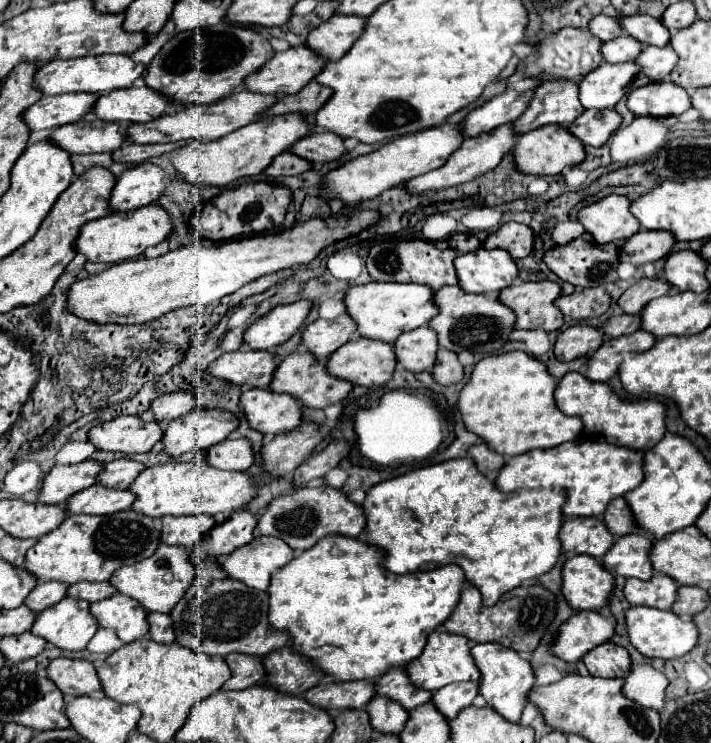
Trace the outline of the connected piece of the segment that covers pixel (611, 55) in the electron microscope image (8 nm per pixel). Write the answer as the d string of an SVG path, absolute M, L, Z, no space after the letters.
M621 35L617 39L605 41L601 45L601 55L605 63L625 63L625 61L635 61L635 57L641 51L641 43L637 39L629 39L627 35Z

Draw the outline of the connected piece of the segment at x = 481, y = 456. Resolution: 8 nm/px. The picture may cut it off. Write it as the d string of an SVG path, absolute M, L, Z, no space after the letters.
M479 443L479 445L473 445L469 449L469 455L473 457L473 461L477 463L479 471L483 471L485 477L489 477L491 481L495 481L501 473L501 467L505 465L505 457L495 453L487 443Z

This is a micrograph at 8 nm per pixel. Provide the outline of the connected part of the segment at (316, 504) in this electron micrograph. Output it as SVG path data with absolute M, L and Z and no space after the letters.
M299 487L287 495L275 497L269 503L269 511L259 517L261 535L273 535L283 539L295 551L311 549L319 539L331 533L359 537L367 525L367 517L361 505L353 503L343 489L335 487Z

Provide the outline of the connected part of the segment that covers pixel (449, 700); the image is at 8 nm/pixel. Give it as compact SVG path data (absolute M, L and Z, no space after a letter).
M465 681L465 683L451 683L445 685L443 689L433 693L433 703L439 707L439 711L447 717L453 719L463 707L469 707L473 699L479 693L479 681Z

